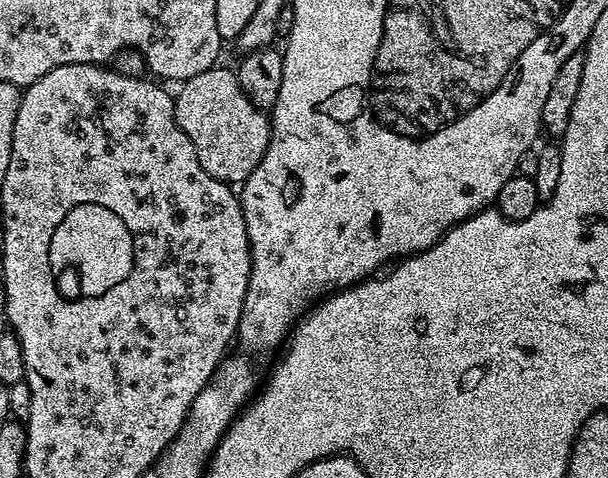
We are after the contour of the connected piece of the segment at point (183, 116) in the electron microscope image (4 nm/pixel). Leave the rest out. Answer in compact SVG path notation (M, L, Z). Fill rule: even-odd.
M214 68L207 72L199 72L199 76L191 76L186 82L180 83L178 90L181 91L176 91L173 99L175 120L179 124L179 128L183 128L183 132L187 132L187 140L191 140L191 144L195 144L195 156L199 156L199 164L203 164L203 168L208 174L215 176L215 180L220 182L243 184L247 180L247 176L251 176L251 172L255 172L259 160L263 160L263 156L267 152L271 118L266 111L251 104L251 100L243 92L236 73L232 69L221 69Z

